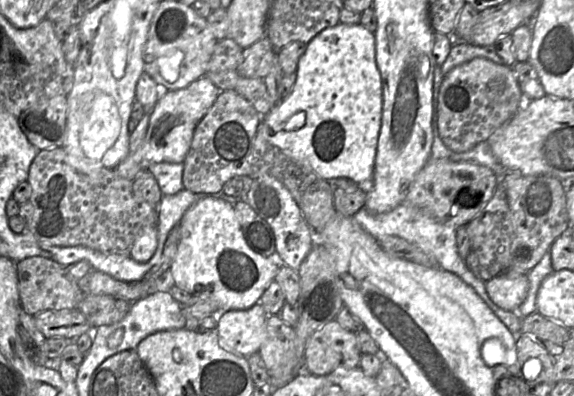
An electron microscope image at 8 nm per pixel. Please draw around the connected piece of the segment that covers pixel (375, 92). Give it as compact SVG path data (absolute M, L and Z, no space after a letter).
M339 22L333 27L326 28L317 34L306 46L306 50L298 61L296 81L290 95L281 100L272 110L262 116L260 125L263 126L263 137L265 137L276 149L298 162L307 162L315 173L325 180L339 177L348 177L357 183L372 181L375 165L377 144L381 129L383 107L383 86L380 71L376 63L376 41L373 32L365 28L361 23L344 24Z

